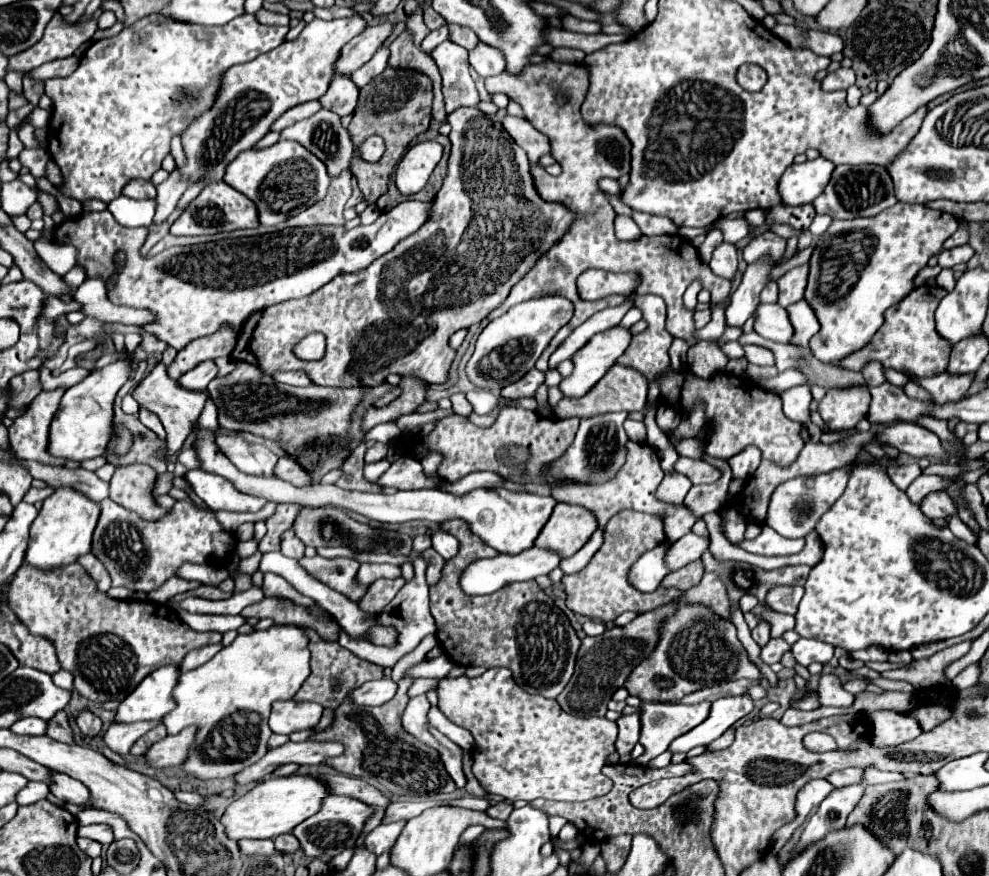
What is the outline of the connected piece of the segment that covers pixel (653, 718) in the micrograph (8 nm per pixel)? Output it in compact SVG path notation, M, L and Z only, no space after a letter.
M643 703L639 743L645 747L645 753L635 761L639 765L647 765L651 759L667 751L673 739L703 723L707 713L709 713L709 703L697 703L697 705Z

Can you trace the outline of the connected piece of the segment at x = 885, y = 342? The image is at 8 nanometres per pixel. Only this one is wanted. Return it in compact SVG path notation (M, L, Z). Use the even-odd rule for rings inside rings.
M921 285L921 287L913 289L903 301L899 301L897 305L893 305L885 311L885 323L873 335L869 345L865 345L865 349L861 349L859 353L851 353L849 357L845 357L845 361L841 361L841 365L851 371L861 371L861 367L867 361L877 359L883 367L893 367L901 373L907 373L909 377L941 375L949 363L951 345L945 345L945 341L941 341L941 337L937 337L933 313L945 295L947 295L947 291L941 287Z

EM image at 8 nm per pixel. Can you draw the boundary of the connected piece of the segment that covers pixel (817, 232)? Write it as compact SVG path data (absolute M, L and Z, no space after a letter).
M817 214L809 227L809 230L814 236L821 236L826 232L831 222L832 218L828 215Z

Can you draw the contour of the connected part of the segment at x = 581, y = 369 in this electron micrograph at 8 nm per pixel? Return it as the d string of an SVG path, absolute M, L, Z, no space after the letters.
M611 327L603 333L591 337L587 345L583 345L573 357L573 373L559 383L563 397L581 397L585 395L611 365L615 365L617 357L627 349L631 341L629 329Z

